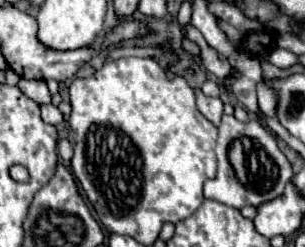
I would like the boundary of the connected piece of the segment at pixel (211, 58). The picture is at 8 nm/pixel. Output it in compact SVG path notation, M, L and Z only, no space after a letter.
M189 25L187 27L187 35L189 35L189 39L191 41L195 41L199 47L201 47L201 63L203 63L203 67L209 71L209 73L213 73L215 77L225 77L225 75L229 75L229 71L231 71L231 65L229 65L229 61L225 59L225 57L221 57L205 39L203 39L203 35L193 27L193 25Z

